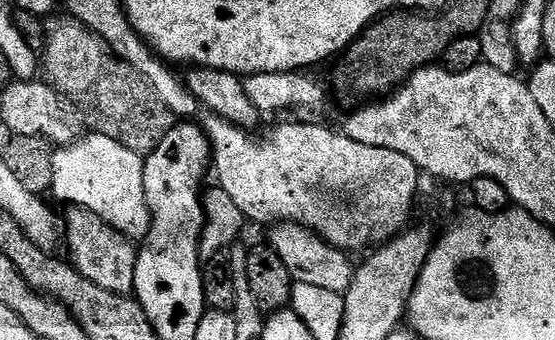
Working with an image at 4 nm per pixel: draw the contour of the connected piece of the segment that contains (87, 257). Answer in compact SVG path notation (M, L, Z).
M71 207L64 218L64 244L70 247L69 259L80 275L88 278L104 290L120 296L129 296L134 291L138 254L135 245L121 233L103 224L97 216L83 209Z

